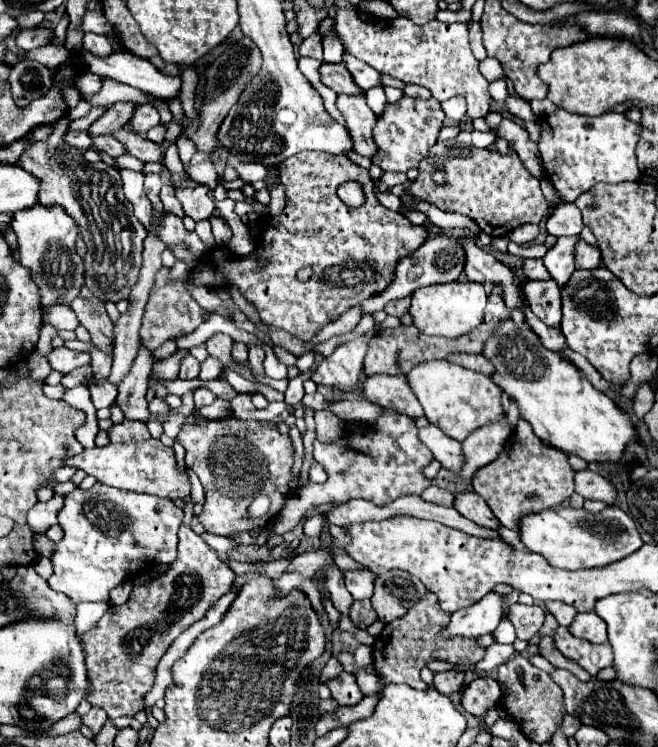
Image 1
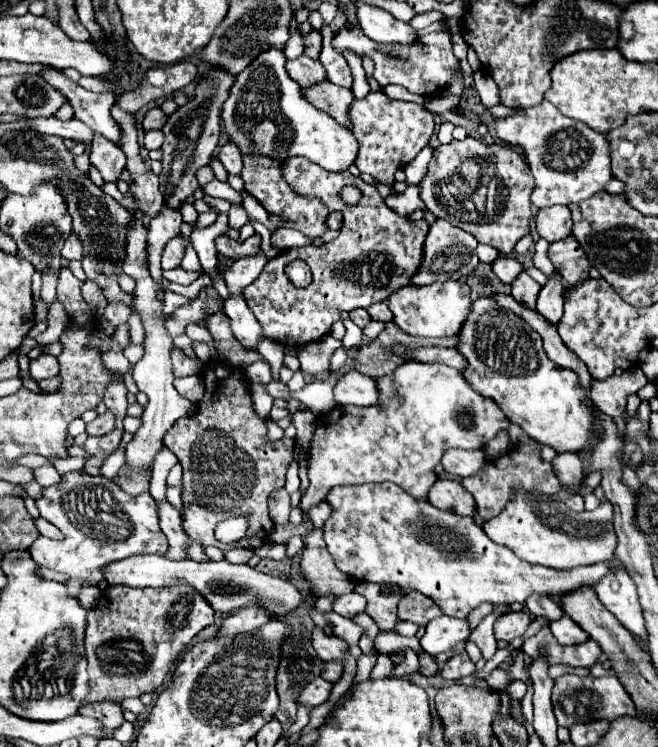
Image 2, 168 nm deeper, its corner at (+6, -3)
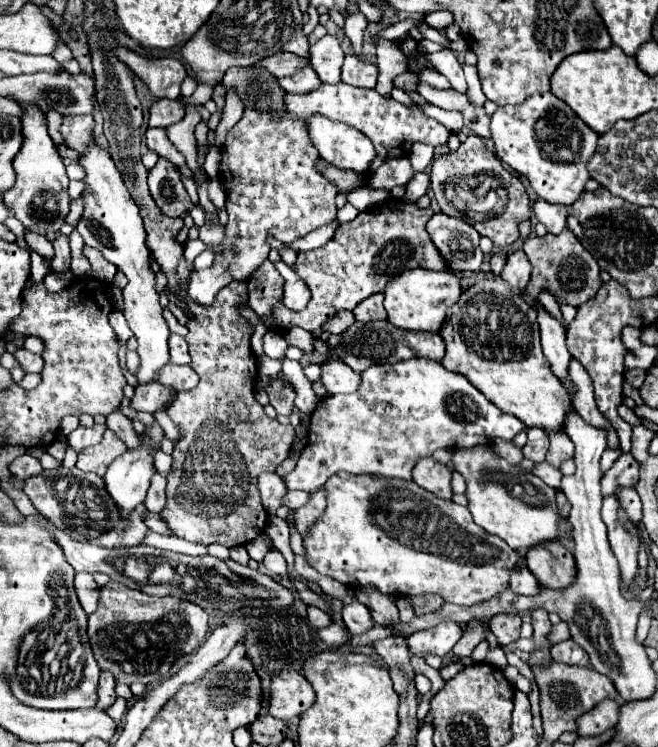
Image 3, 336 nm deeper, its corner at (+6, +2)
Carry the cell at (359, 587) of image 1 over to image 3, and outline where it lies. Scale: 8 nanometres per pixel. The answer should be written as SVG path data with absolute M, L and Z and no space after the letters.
M350 603L342 609L342 619L352 635L362 635L374 627L370 611L362 603Z

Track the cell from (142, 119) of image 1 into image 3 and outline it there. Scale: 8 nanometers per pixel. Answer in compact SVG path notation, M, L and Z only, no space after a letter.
M158 99L150 109L150 127L168 127L184 117L184 101L182 99Z

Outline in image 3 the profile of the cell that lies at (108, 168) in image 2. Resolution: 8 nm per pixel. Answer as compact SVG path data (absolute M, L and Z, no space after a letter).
M62 115L62 125L60 133L64 137L64 145L80 151L88 145L94 129L94 119L92 115Z

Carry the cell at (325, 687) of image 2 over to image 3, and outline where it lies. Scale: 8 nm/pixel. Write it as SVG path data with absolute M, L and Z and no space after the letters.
M280 671L272 673L268 713L282 721L290 721L300 717L314 703L314 689L296 671Z

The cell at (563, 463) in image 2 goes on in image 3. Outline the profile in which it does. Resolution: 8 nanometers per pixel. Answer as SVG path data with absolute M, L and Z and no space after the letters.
M548 433L548 439L550 439L550 447L548 447L546 461L550 465L560 467L562 461L574 455L574 443L566 437L566 433Z

